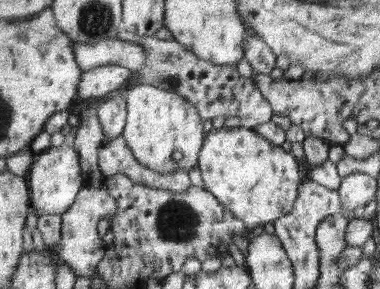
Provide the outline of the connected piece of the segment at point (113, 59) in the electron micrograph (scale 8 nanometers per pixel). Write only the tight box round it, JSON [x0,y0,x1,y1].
[75,38,147,71]

